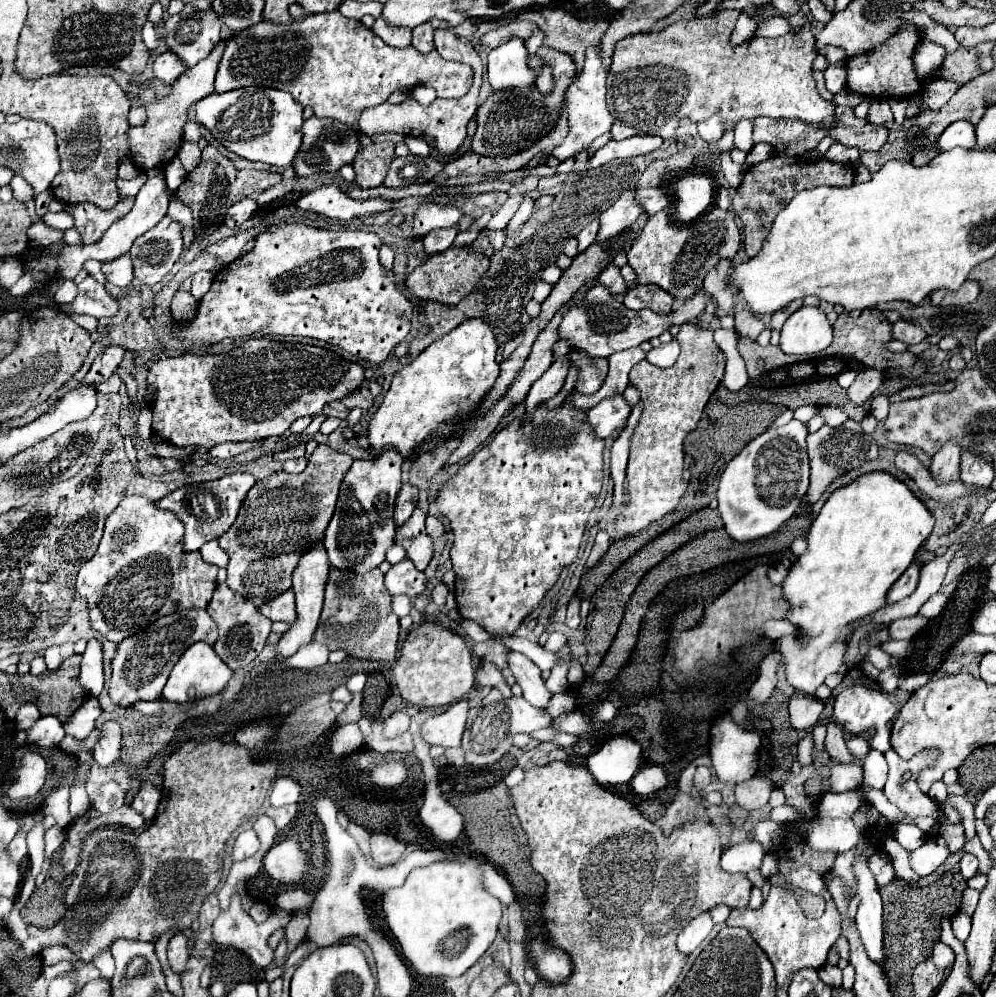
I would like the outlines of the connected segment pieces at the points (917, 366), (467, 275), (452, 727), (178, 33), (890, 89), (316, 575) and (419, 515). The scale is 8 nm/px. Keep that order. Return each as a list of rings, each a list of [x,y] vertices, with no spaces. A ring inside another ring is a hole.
[[[864,309],[860,313],[860,317],[850,317],[848,311],[844,311],[836,319],[836,339],[826,349],[826,357],[852,357],[852,359],[864,363],[866,367],[872,367],[872,369],[878,369],[878,371],[902,369],[904,375],[910,377],[910,379],[920,377],[926,371],[924,363],[908,351],[906,353],[892,353],[888,349],[890,341],[892,341],[892,325],[888,323],[888,319],[880,311]]]
[[[448,247],[446,251],[432,255],[428,261],[416,267],[408,275],[406,287],[418,299],[434,299],[444,305],[456,305],[468,291],[474,289],[474,285],[478,283],[480,275],[486,269],[488,269],[488,257],[472,253],[466,247]]]
[[[462,699],[450,705],[444,713],[430,717],[422,725],[422,737],[430,745],[440,747],[460,747],[460,739],[464,733],[464,723],[470,711],[470,701]]]
[[[184,5],[180,13],[162,23],[162,41],[184,65],[192,67],[220,43],[220,19],[212,9],[198,11],[192,5]]]
[[[908,21],[904,29],[900,29],[896,35],[892,35],[888,41],[878,45],[874,51],[866,55],[856,55],[846,61],[848,77],[846,85],[854,93],[866,95],[866,97],[876,97],[876,99],[888,99],[888,97],[910,97],[922,91],[922,81],[916,79],[914,67],[912,67],[912,55],[914,49],[920,41],[918,31],[914,29],[914,23]]]
[[[314,545],[310,551],[304,553],[304,557],[300,559],[300,565],[296,567],[296,571],[292,573],[294,579],[294,593],[296,593],[296,613],[298,619],[290,625],[290,629],[282,635],[282,639],[276,643],[276,655],[280,657],[288,657],[294,655],[302,645],[308,645],[314,641],[314,633],[318,627],[318,619],[320,619],[320,611],[322,611],[322,599],[324,599],[324,585],[326,585],[326,577],[328,577],[328,557],[326,557],[326,549],[324,545]]]
[[[416,509],[412,517],[396,529],[396,543],[406,549],[408,559],[416,565],[418,571],[424,571],[434,555],[432,539],[424,529],[424,519],[426,519],[426,513]]]

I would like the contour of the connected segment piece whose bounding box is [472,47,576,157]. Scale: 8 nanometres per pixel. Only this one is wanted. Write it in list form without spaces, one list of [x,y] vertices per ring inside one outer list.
[[[542,47],[538,51],[538,55],[530,55],[532,67],[538,71],[540,61],[548,61],[552,65],[552,73],[556,79],[556,87],[550,95],[540,95],[538,89],[534,89],[532,93],[494,93],[490,95],[476,113],[476,121],[478,121],[478,129],[476,135],[472,139],[472,151],[476,151],[478,155],[488,155],[488,157],[498,157],[498,155],[512,155],[518,153],[520,149],[532,145],[532,141],[538,141],[540,137],[544,137],[544,133],[548,133],[548,129],[552,129],[552,125],[556,125],[556,117],[564,99],[564,93],[568,89],[568,85],[572,85],[574,77],[576,77],[576,69],[574,63],[570,59],[570,55]]]

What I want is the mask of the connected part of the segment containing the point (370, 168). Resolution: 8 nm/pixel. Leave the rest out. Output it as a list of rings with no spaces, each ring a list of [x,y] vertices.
[[[384,141],[384,143],[372,143],[356,155],[356,161],[352,163],[356,171],[356,183],[362,189],[370,187],[380,187],[384,177],[388,175],[390,163],[396,159],[394,155],[394,143]]]

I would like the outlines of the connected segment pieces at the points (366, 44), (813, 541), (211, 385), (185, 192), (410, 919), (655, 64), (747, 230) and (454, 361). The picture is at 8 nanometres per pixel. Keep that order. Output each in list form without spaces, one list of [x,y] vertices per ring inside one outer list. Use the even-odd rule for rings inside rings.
[[[296,9],[296,17],[290,15],[292,21],[286,23],[270,23],[262,19],[254,27],[248,27],[232,39],[226,41],[224,55],[218,65],[214,91],[224,93],[240,87],[274,87],[288,91],[300,105],[310,105],[316,117],[330,117],[348,125],[356,123],[356,115],[366,109],[384,103],[396,89],[408,89],[416,83],[432,87],[438,97],[462,97],[468,93],[472,85],[472,69],[464,63],[444,61],[436,51],[420,53],[416,47],[408,45],[404,49],[396,49],[386,45],[378,35],[366,29],[360,21],[344,17],[340,11],[322,13],[322,15],[304,15],[304,9]]]
[[[886,471],[864,473],[856,481],[830,493],[806,535],[806,553],[798,557],[782,583],[782,593],[792,607],[788,621],[806,631],[806,639],[798,641],[794,637],[784,637],[776,641],[776,651],[780,651],[784,657],[788,683],[798,693],[814,697],[828,673],[846,673],[848,665],[844,663],[844,641],[850,633],[848,623],[884,607],[886,591],[914,561],[916,551],[930,535],[934,521],[932,511],[900,479]]]
[[[246,339],[240,347],[232,349],[226,355],[178,355],[166,357],[152,365],[148,371],[148,385],[156,387],[154,397],[154,417],[152,431],[176,447],[206,447],[212,449],[218,443],[242,443],[258,441],[268,437],[284,435],[290,425],[300,417],[314,417],[322,411],[324,405],[344,399],[354,393],[364,383],[364,367],[352,361],[342,359],[338,353],[290,343],[290,341],[272,341],[272,339]]]
[[[206,145],[202,151],[202,161],[200,165],[186,177],[186,181],[178,187],[176,195],[182,203],[186,203],[192,213],[194,213],[194,227],[196,227],[196,237],[212,233],[224,219],[228,207],[238,203],[240,199],[260,193],[276,183],[280,183],[278,173],[268,173],[268,171],[256,171],[256,169],[236,169],[228,157],[224,157],[214,145]]]
[[[458,861],[414,869],[402,887],[384,893],[382,909],[404,957],[424,977],[460,977],[490,947],[502,915],[500,901],[480,887],[474,865]]]
[[[734,11],[718,13],[718,17],[702,17],[702,19],[684,19],[662,33],[640,33],[632,35],[614,49],[614,61],[608,73],[608,93],[606,105],[614,117],[614,125],[610,129],[612,139],[622,141],[634,135],[658,135],[662,139],[672,139],[680,119],[690,119],[694,123],[704,121],[712,115],[718,115],[724,123],[724,131],[730,131],[740,119],[756,119],[756,117],[796,117],[808,121],[808,125],[816,127],[832,127],[834,125],[834,105],[816,89],[816,81],[812,77],[812,63],[818,57],[816,37],[812,33],[812,23],[796,27],[792,33],[786,33],[776,39],[752,37],[738,47],[732,47],[732,21]]]
[[[772,157],[770,161],[762,161],[758,165],[752,165],[742,185],[736,189],[732,197],[734,213],[742,221],[742,233],[744,233],[744,251],[748,257],[754,257],[760,253],[766,235],[770,233],[772,221],[776,219],[776,213],[792,201],[796,195],[796,189],[814,189],[820,185],[832,185],[832,187],[848,187],[854,183],[854,167],[840,165],[832,161],[804,161],[800,157]]]
[[[472,317],[462,321],[456,329],[452,329],[448,335],[444,335],[442,339],[434,341],[432,345],[428,345],[412,363],[404,365],[392,379],[392,385],[380,405],[380,409],[374,413],[370,425],[368,425],[368,439],[370,445],[376,449],[384,449],[384,447],[394,447],[402,453],[404,459],[408,459],[410,453],[414,453],[414,449],[418,445],[424,443],[424,439],[428,439],[430,435],[434,435],[440,427],[442,421],[460,421],[466,419],[468,413],[472,413],[472,409],[476,409],[476,405],[482,401],[484,393],[488,389],[492,389],[500,367],[494,361],[496,357],[496,339],[492,329]]]

